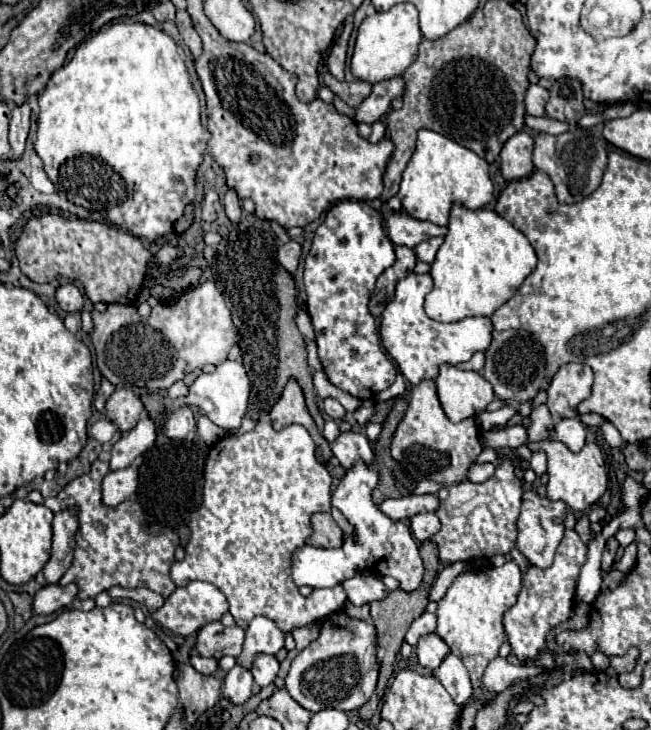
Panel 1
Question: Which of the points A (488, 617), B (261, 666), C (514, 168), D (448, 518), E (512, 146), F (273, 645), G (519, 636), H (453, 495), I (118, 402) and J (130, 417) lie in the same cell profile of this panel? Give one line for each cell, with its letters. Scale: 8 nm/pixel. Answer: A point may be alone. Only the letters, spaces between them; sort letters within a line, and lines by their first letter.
A
B
C E
D H
F
G
I J

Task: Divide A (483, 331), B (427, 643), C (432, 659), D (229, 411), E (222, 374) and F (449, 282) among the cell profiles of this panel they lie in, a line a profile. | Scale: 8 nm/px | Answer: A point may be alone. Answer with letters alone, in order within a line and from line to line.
A
B C
D E
F

